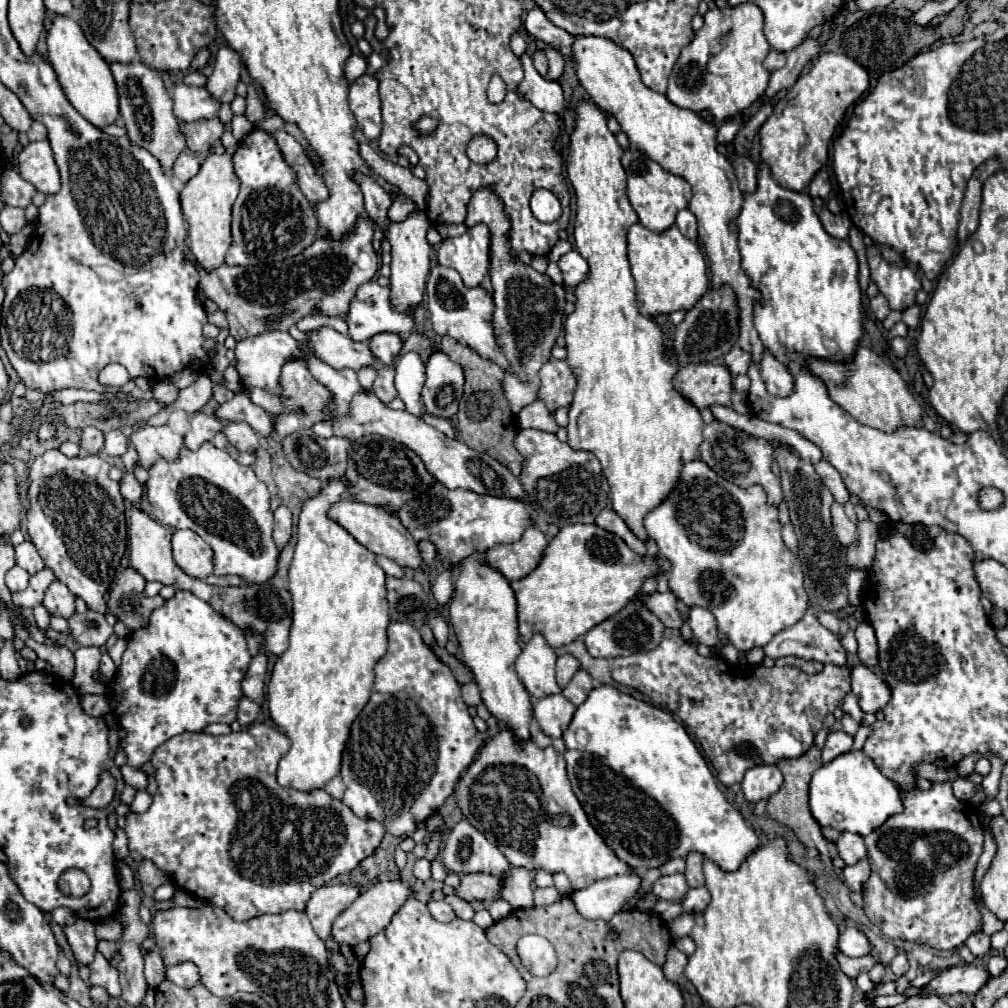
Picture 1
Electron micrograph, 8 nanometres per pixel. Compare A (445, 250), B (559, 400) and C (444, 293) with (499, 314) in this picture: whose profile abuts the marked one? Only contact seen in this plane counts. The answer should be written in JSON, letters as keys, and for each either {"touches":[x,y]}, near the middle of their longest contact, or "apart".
{"A":{"touches":[489,244]},"B":{"touches":[539,378]},"C":{"touches":[495,337]}}

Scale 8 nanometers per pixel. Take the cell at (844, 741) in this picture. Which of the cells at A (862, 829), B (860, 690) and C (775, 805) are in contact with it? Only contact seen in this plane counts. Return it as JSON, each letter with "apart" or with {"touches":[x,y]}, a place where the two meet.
{"A":{"touches":[835,757]},"B":"apart","C":{"touches":[821,748]}}

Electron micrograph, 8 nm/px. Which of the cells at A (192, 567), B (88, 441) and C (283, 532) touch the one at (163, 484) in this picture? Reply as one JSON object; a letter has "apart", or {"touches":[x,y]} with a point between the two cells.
{"A":{"touches":[203,540]},"B":"apart","C":{"touches":[272,533]}}

